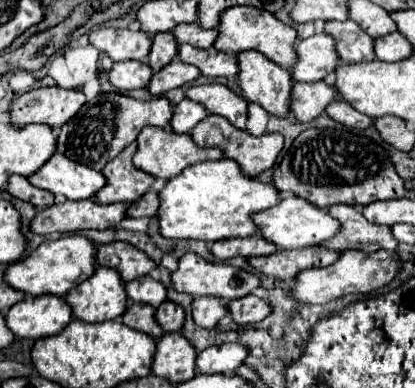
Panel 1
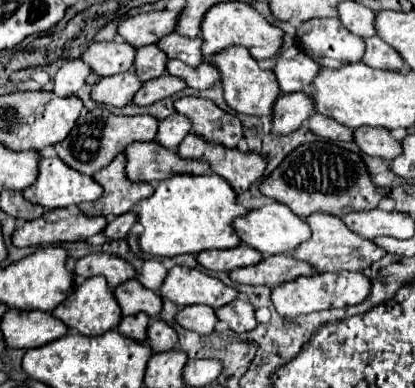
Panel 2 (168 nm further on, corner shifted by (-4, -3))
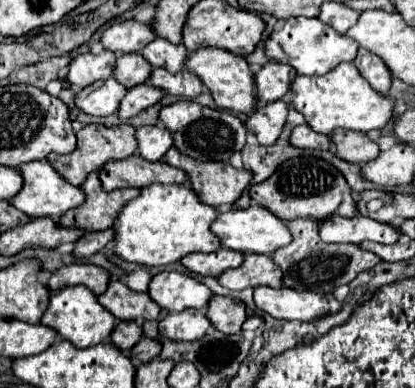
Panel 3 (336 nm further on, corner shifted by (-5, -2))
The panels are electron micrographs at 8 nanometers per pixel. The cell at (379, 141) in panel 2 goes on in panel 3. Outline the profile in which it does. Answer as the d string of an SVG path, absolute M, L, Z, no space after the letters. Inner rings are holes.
M335 129L331 139L335 141L335 153L351 163L365 165L365 161L373 161L377 153L381 153L379 145L367 137L367 133L361 131L349 131L349 129Z

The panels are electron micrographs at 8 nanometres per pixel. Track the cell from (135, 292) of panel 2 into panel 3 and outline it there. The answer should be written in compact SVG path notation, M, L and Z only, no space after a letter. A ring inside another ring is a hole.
M111 281L107 291L99 295L99 303L107 307L119 321L159 319L161 311L159 305L153 305L153 301L149 301L147 293L137 293L121 281Z

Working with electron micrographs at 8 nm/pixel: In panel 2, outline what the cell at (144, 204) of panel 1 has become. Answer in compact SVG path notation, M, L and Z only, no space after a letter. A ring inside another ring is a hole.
M130 212L130 214L124 214L124 216L120 216L120 218L112 218L110 222L108 222L108 226L104 228L104 236L108 238L108 240L120 240L120 238L126 238L128 236L128 232L130 232L130 228L134 226L134 222L136 222L136 216Z

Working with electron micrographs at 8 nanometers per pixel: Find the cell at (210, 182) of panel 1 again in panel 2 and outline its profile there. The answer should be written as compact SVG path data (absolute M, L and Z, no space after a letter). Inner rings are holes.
M214 174L204 176L172 176L158 182L154 194L138 202L136 222L144 226L138 236L138 246L144 254L172 258L178 254L198 254L210 248L230 248L212 244L240 244L232 230L232 218L246 214L248 210L236 204L234 190Z

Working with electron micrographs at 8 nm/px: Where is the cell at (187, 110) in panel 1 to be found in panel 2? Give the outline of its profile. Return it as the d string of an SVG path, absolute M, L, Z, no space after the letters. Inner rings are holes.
M174 112L168 118L160 120L154 142L158 142L160 146L164 146L168 150L176 150L186 134L188 134L188 120L180 118L180 114Z

